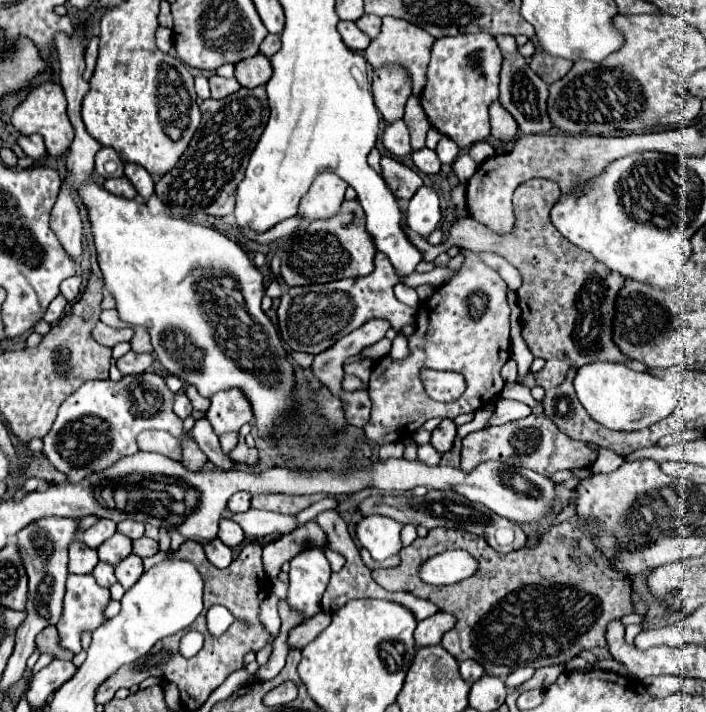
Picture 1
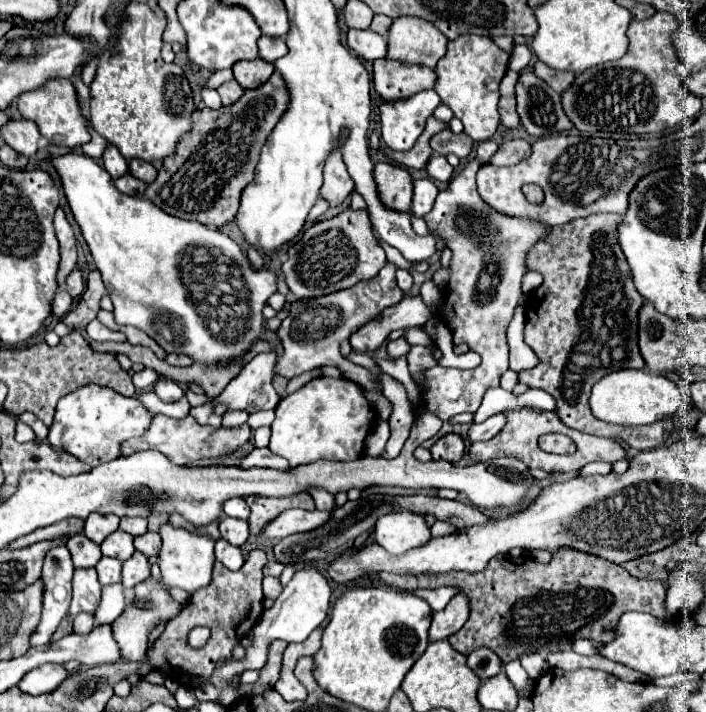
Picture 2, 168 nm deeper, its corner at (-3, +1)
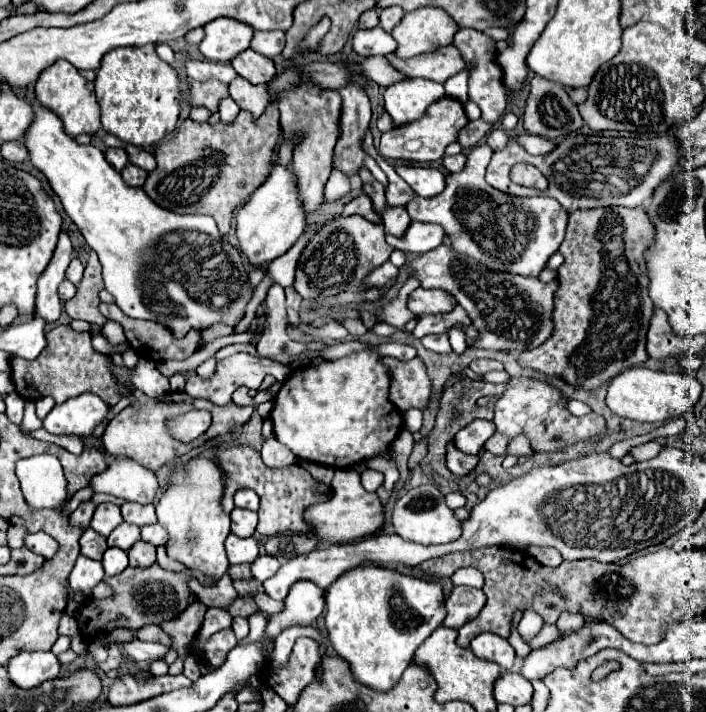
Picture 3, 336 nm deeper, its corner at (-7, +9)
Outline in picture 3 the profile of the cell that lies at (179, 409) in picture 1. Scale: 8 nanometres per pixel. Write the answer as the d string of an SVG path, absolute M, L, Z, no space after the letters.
M140 358L138 364L134 366L134 370L130 370L130 382L136 390L142 390L144 394L152 396L152 398L160 398L166 392L170 392L170 384L168 378L162 376L152 360Z

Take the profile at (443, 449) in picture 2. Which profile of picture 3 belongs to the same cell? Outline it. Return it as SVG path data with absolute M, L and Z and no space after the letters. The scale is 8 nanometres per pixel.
M452 442L448 444L448 456L446 456L446 466L452 474L456 476L466 476L470 474L478 464L478 456L468 456L460 452Z

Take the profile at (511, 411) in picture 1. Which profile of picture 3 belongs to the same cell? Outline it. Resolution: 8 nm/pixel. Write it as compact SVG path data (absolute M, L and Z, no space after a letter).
M474 420L466 428L462 428L454 436L454 444L464 454L480 454L484 450L484 442L494 434L494 422L488 420Z

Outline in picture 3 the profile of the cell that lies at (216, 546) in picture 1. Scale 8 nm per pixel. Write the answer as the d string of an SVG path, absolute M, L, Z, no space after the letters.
M230 534L224 542L230 564L250 564L258 558L258 542L254 538L240 538Z

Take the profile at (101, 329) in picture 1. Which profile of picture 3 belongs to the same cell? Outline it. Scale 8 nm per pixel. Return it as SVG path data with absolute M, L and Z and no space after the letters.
M108 320L108 322L104 324L102 334L104 334L104 338L106 338L110 344L114 344L114 346L116 346L116 344L126 342L126 336L124 336L122 326L120 326L120 324L116 324L116 322L112 322L112 320Z

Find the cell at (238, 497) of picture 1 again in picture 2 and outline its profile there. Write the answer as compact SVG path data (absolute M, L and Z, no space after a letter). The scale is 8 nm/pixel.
M232 498L224 504L224 514L226 516L232 516L232 518L242 518L242 520L248 520L248 504L244 498Z

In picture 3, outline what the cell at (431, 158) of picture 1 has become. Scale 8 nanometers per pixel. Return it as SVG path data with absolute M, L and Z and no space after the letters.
M456 154L456 156L446 156L444 158L444 166L448 168L448 172L460 172L466 166L466 156L464 154Z

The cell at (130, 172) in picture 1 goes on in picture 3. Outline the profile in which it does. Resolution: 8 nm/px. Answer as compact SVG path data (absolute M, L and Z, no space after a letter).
M128 144L128 146L126 146L126 152L128 152L128 160L130 160L134 166L140 166L140 168L146 170L146 172L152 172L152 170L156 168L156 160L154 160L154 156L152 156L148 150Z

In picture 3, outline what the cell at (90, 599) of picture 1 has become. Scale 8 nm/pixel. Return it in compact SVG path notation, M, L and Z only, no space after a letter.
M80 554L70 574L70 586L74 592L82 590L86 596L90 596L90 588L94 588L102 578L104 578L102 562L90 560Z

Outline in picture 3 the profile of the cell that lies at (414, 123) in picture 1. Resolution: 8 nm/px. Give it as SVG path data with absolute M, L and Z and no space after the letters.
M444 96L428 110L424 112L424 118L392 128L390 132L384 132L380 138L380 148L378 152L384 158L394 158L394 160L414 160L414 162L434 162L444 158L444 148L452 142L458 140L458 132L468 124L468 116L464 112L464 106L460 100Z

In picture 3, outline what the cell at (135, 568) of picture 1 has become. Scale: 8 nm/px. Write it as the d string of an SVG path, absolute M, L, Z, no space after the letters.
M138 540L128 550L128 558L130 558L130 566L138 566L138 568L152 566L156 562L156 548L152 544L148 544L148 542Z

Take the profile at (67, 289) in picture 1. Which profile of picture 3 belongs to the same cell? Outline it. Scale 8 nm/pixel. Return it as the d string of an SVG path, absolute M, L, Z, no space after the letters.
M72 258L68 270L66 270L66 278L72 282L72 284L78 284L82 280L82 272L84 272L84 266L78 258Z

